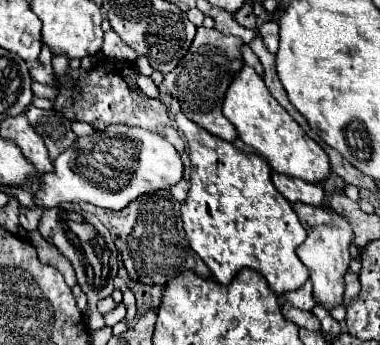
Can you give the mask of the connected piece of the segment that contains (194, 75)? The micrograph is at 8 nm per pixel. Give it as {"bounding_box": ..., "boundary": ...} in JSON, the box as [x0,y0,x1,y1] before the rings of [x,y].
{"bounding_box":[164,27,244,141],"boundary":[[[198,27],[196,37],[194,37],[188,53],[184,55],[184,59],[178,63],[178,67],[172,73],[168,73],[164,77],[164,87],[170,91],[172,97],[176,97],[180,101],[180,107],[188,115],[188,119],[192,119],[194,123],[198,123],[200,127],[204,127],[206,131],[214,133],[216,137],[220,137],[224,141],[234,141],[238,137],[236,127],[232,127],[232,123],[228,123],[228,119],[224,119],[224,115],[220,111],[220,103],[222,103],[224,91],[232,83],[234,75],[244,65],[242,55],[240,55],[242,45],[244,43],[238,37],[222,35],[216,29]]]}

